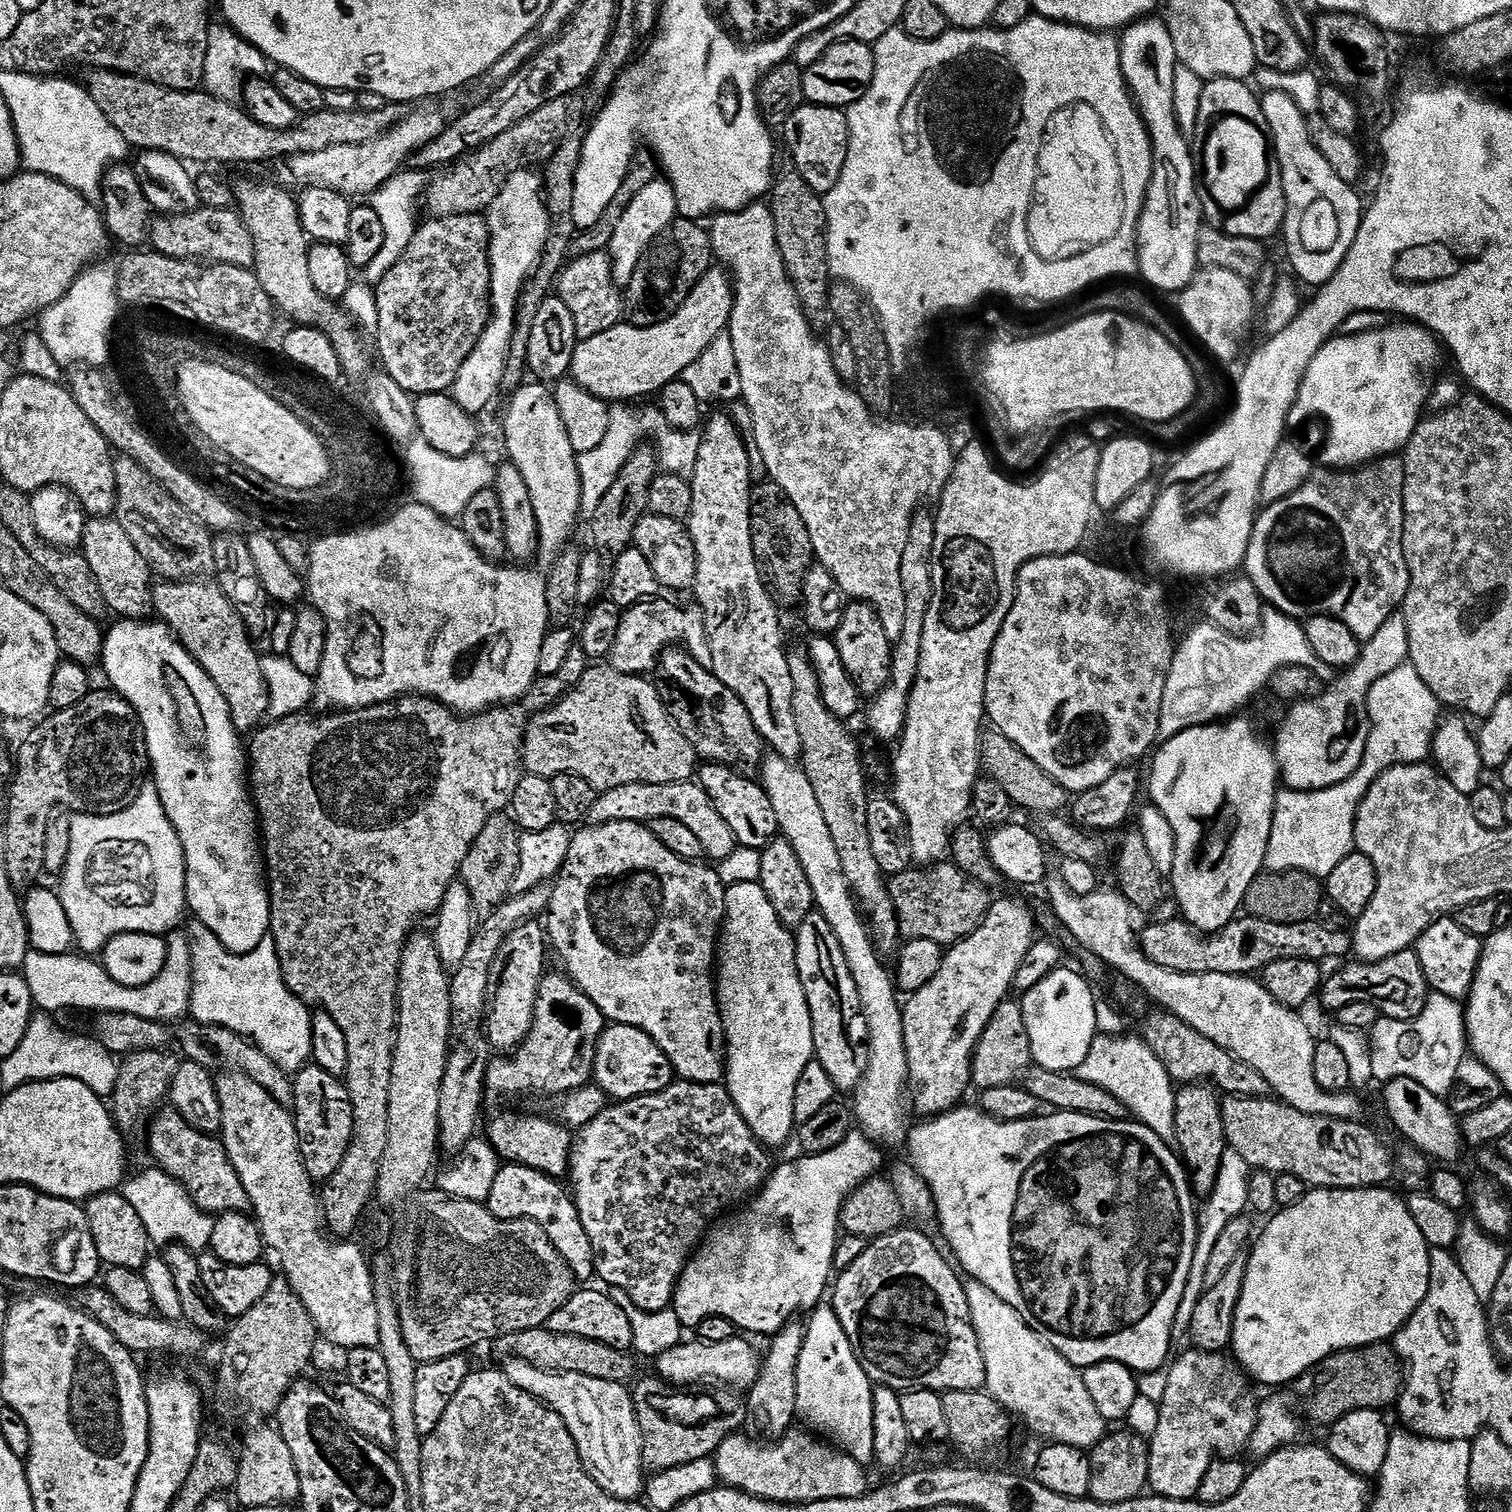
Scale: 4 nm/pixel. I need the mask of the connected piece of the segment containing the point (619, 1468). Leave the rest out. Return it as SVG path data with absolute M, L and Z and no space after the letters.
M508 1358L503 1361L502 1371L518 1386L518 1390L526 1390L536 1400L540 1400L547 1408L553 1408L566 1422L574 1442L578 1446L578 1454L584 1467L596 1477L598 1486L606 1490L616 1500L636 1500L646 1488L646 1469L643 1466L643 1440L638 1418L635 1414L633 1393L623 1384L602 1382L602 1378L586 1378L586 1374L566 1374L565 1372L547 1372L538 1366L530 1366L530 1362Z

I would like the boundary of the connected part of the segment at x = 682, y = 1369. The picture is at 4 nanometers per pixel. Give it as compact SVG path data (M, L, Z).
M733 1338L717 1344L677 1342L657 1355L660 1357L656 1360L655 1375L673 1386L696 1386L699 1380L721 1380L724 1384L747 1390L760 1377L762 1356L752 1349L750 1341L740 1339Z

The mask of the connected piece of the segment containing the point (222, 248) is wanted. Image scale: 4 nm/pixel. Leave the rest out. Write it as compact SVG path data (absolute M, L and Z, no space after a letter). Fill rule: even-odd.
M201 206L195 208L193 212L183 212L177 216L157 215L153 219L150 229L150 248L153 252L179 260L229 264L246 269L251 269L254 265L254 244L250 238L250 232L246 230L244 219L241 218L239 211L232 208L205 208Z

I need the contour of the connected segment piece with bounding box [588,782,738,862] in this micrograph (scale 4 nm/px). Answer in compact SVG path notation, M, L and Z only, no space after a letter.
M696 782L614 786L614 790L599 793L594 806L590 806L588 811L588 820L593 824L621 820L647 825L662 818L674 818L674 822L683 822L697 836L698 842L702 842L702 850L709 861L719 862L726 859L738 846L730 826L726 826L726 818L718 814L718 810L712 805L712 799Z

